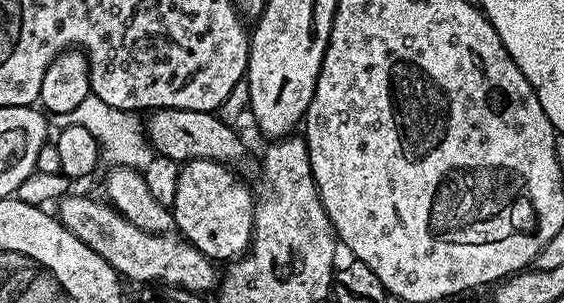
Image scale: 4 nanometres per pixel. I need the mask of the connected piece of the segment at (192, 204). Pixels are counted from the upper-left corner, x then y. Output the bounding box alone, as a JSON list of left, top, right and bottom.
[172,161,256,263]

